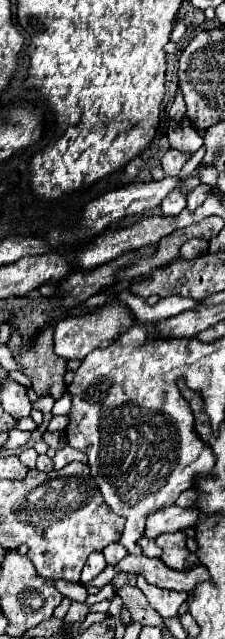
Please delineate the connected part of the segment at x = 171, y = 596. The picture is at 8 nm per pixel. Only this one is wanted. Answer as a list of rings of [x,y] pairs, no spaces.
[[[140,577],[140,589],[146,595],[150,607],[154,611],[158,611],[164,619],[176,617],[180,605],[188,599],[188,593],[178,593],[178,591],[168,591],[168,589],[154,587],[154,585],[146,583],[146,579],[142,579],[142,577]]]

